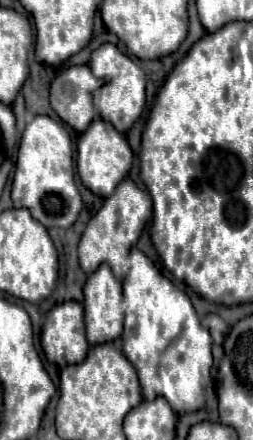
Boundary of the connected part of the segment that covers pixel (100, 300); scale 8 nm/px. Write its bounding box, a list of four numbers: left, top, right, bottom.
[83,264,125,344]

